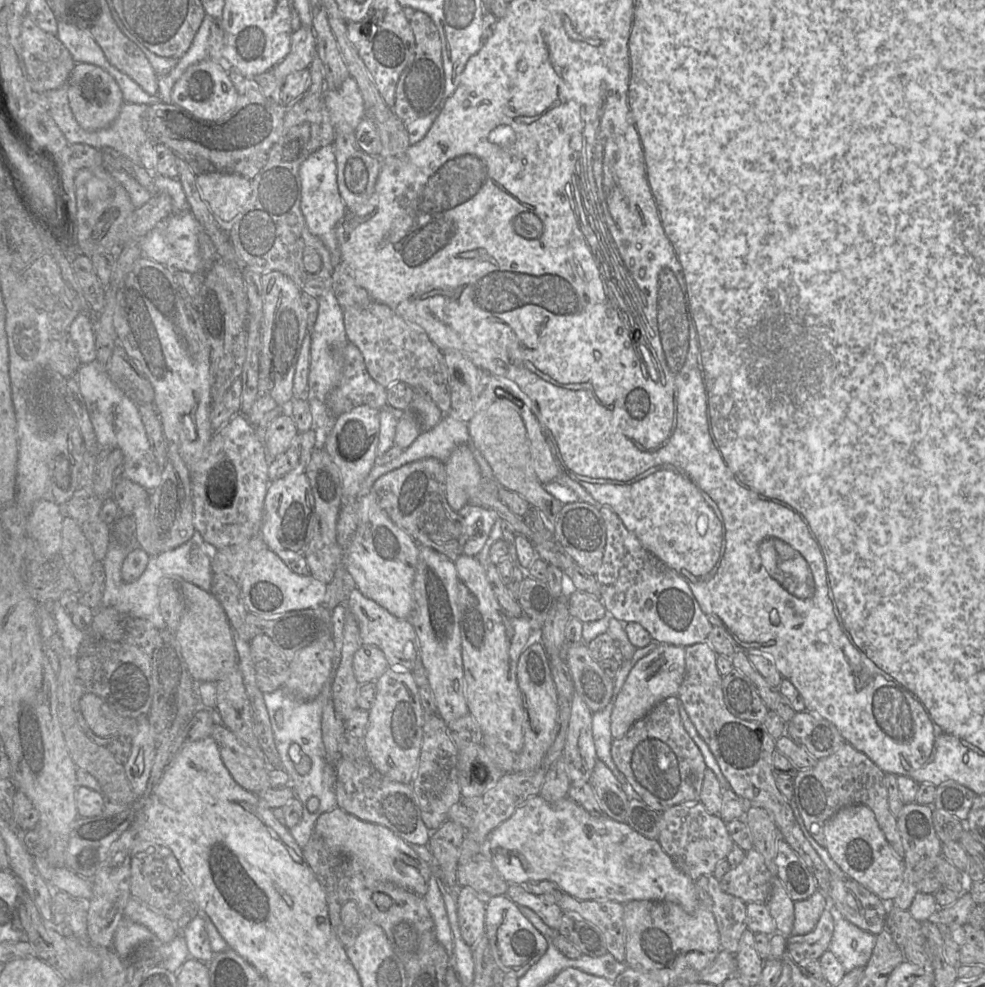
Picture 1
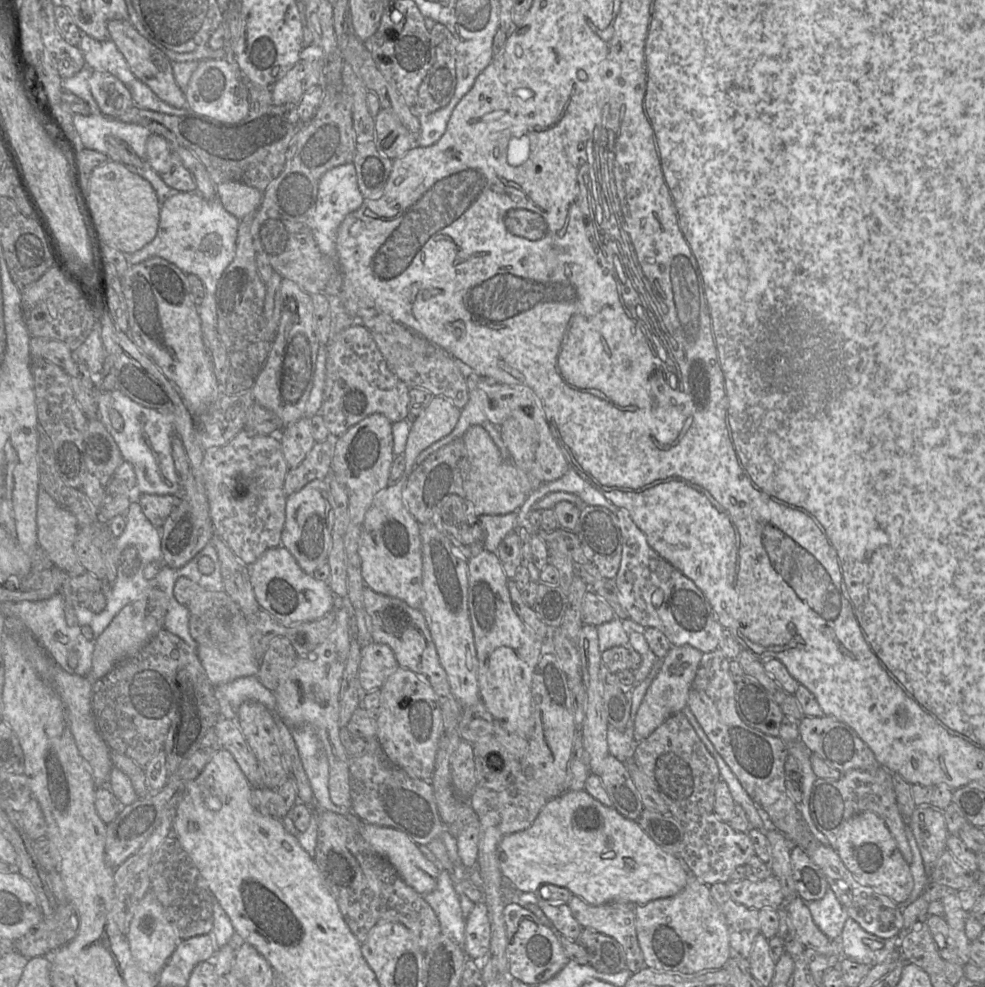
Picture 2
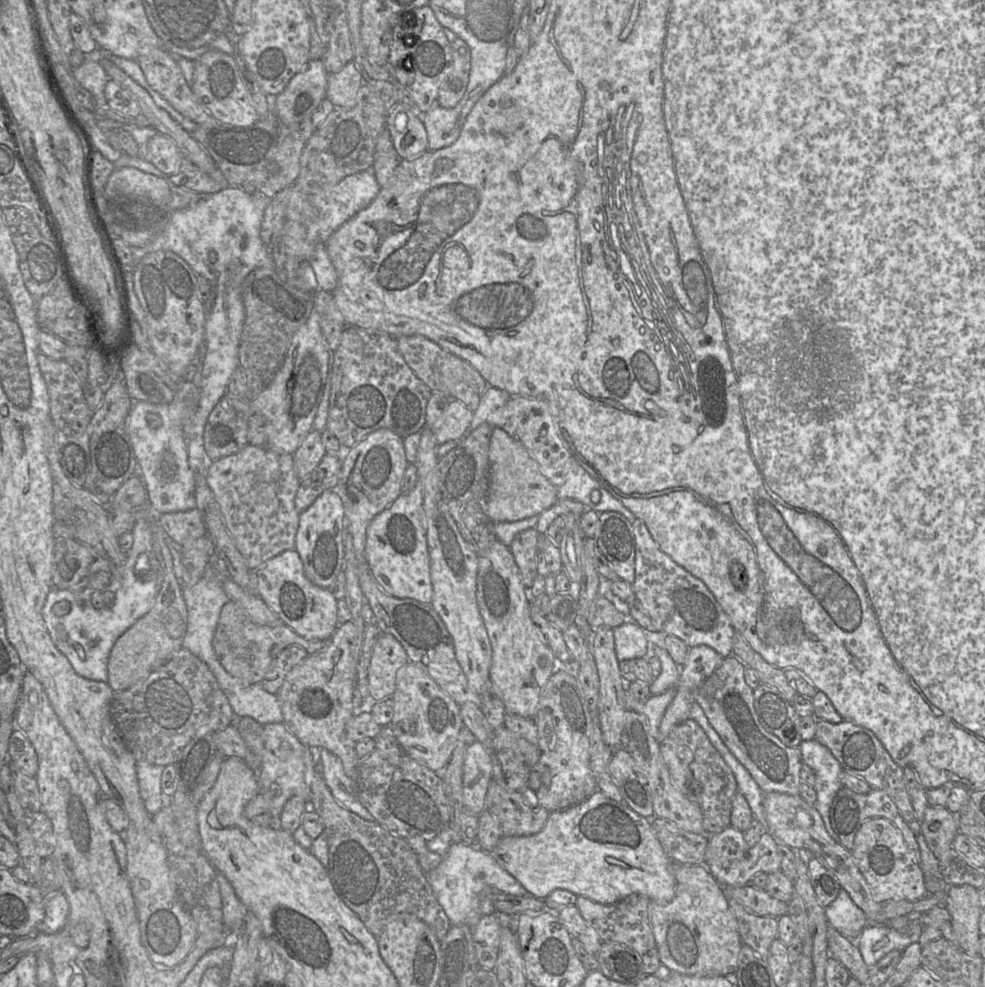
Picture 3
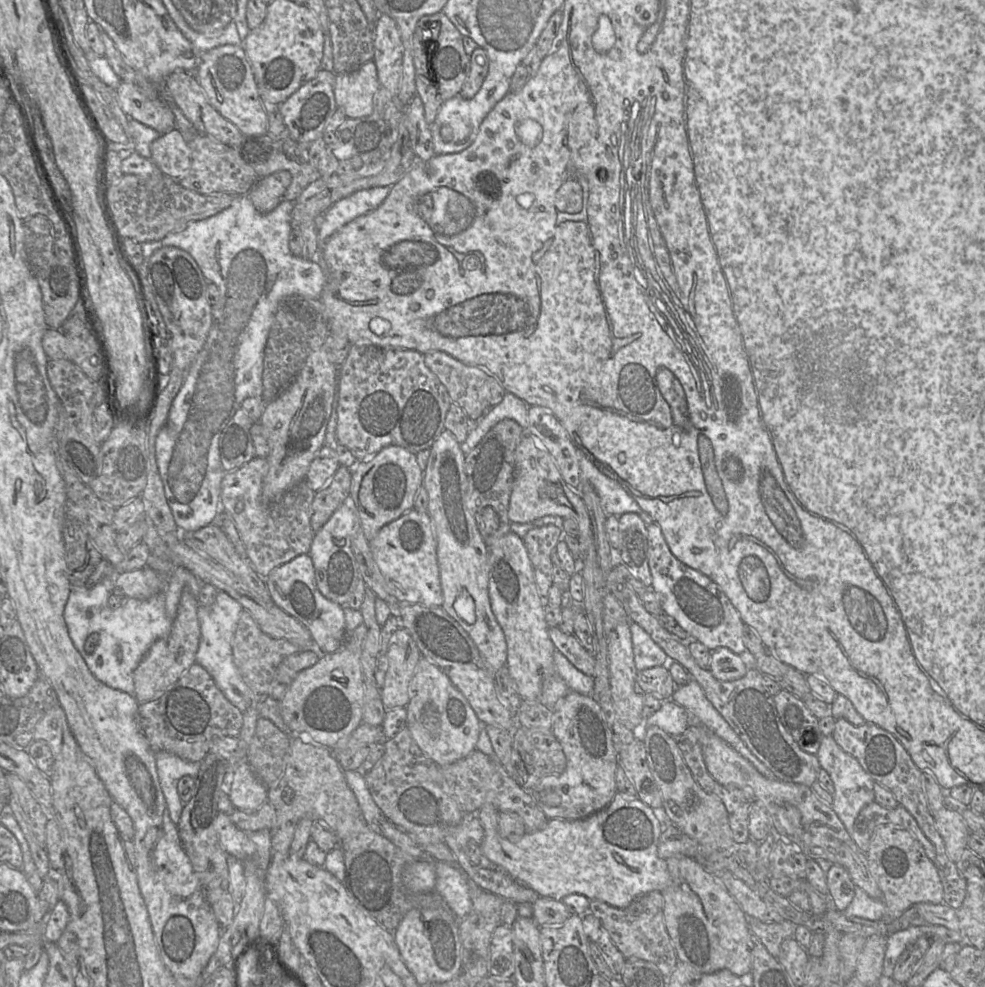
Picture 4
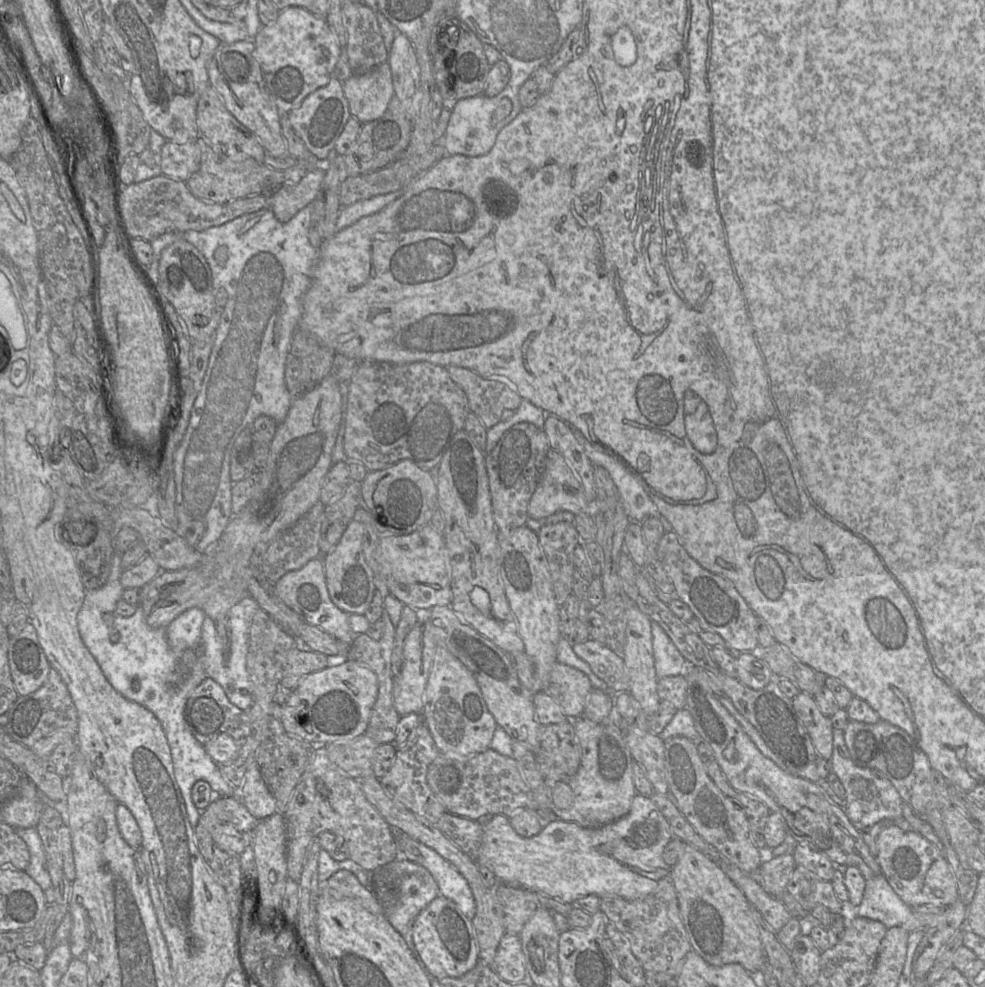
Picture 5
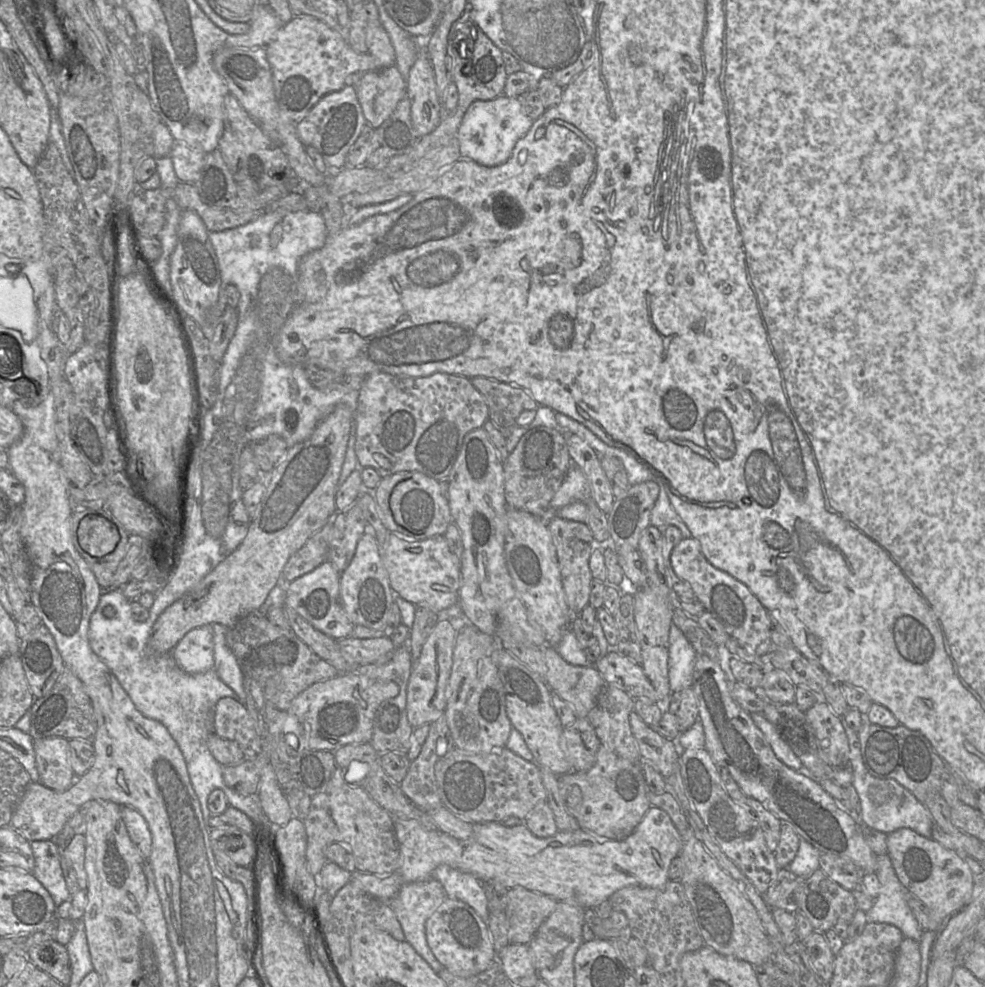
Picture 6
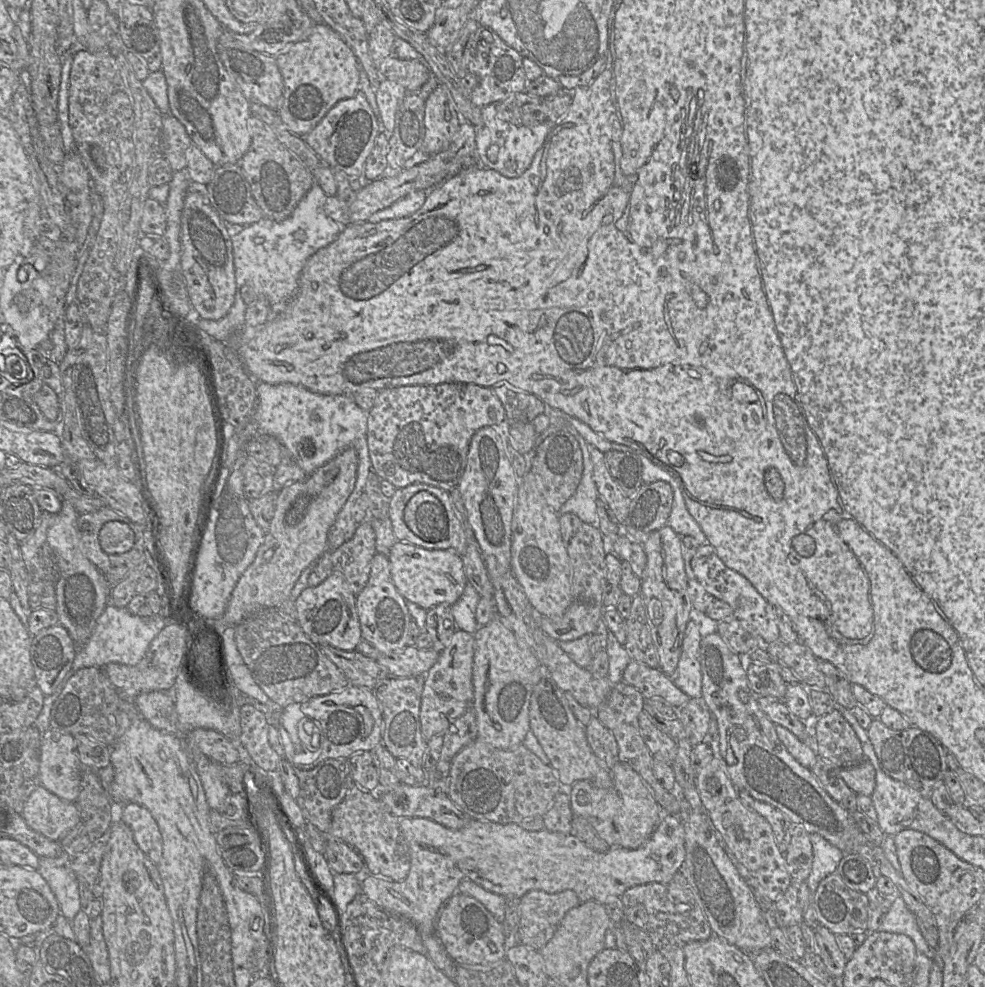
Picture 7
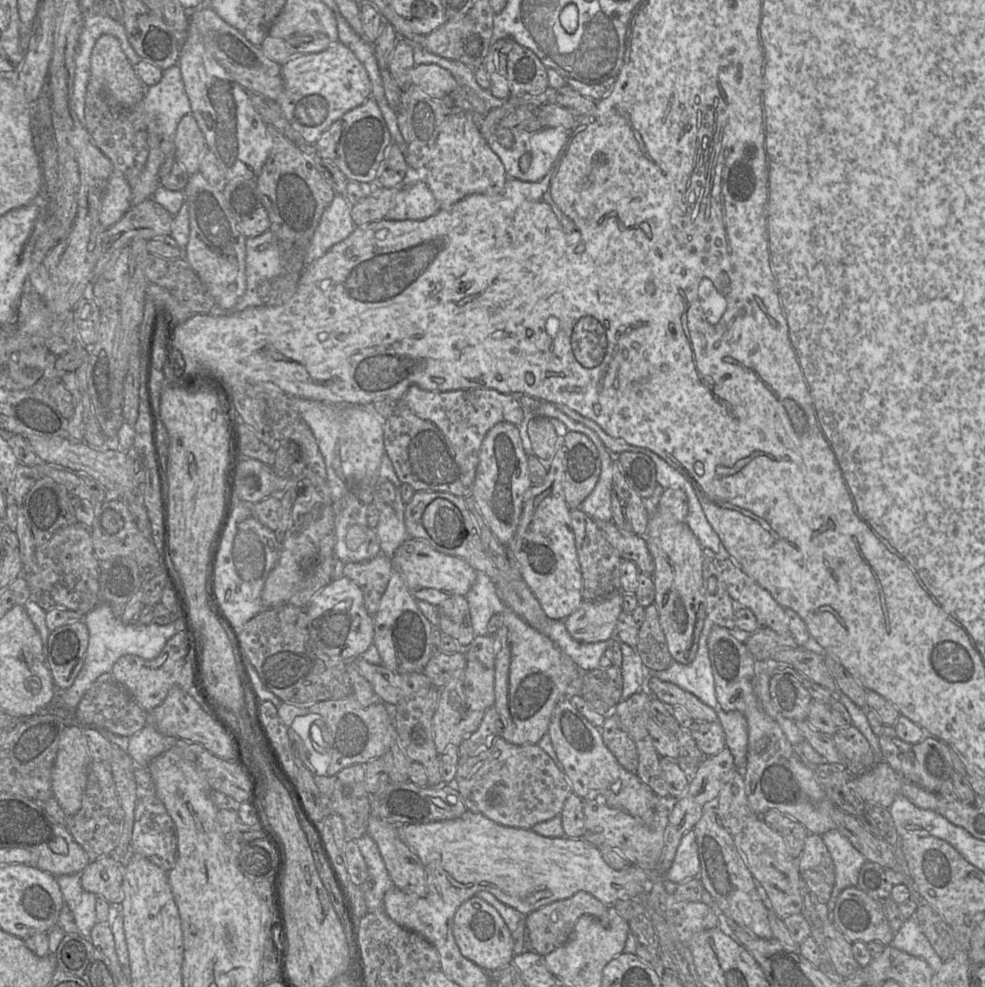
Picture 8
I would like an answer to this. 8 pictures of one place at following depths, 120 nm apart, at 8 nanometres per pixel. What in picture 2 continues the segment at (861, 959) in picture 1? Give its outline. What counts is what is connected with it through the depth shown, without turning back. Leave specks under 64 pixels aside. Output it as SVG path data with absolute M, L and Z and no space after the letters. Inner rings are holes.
M848 918L840 935L844 957L861 964L882 963L898 949L898 937L880 938L865 931L855 920Z

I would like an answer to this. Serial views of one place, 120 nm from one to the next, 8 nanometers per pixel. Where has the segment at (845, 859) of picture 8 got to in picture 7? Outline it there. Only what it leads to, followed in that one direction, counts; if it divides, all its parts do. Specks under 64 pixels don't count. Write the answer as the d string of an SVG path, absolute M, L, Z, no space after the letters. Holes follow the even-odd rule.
M818 834L809 835L813 849L813 862L806 884L813 893L823 878L836 872L845 853Z

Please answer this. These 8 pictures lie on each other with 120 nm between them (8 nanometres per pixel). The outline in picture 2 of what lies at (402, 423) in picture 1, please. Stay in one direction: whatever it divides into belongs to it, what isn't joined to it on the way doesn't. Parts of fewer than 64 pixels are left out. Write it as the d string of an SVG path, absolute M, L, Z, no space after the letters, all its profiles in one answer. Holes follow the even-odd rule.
M435 396L414 420L410 420L403 456L414 468L417 456L430 445L450 434L455 428L461 409L450 400Z

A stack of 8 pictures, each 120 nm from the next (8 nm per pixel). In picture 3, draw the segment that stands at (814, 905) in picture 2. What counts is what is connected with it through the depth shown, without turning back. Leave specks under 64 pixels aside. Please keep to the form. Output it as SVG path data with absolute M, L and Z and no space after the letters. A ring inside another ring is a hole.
M841 889L836 899L825 907L825 915L829 925L849 939L857 937L868 923L864 911L844 889Z

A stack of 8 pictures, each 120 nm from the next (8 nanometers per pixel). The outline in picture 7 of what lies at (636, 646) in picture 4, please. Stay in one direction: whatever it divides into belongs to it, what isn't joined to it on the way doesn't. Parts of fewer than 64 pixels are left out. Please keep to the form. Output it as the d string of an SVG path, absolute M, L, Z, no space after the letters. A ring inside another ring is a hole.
M689 622L683 638L677 669L669 676L672 682L690 698L702 697L701 640L702 636L698 627L693 622Z

